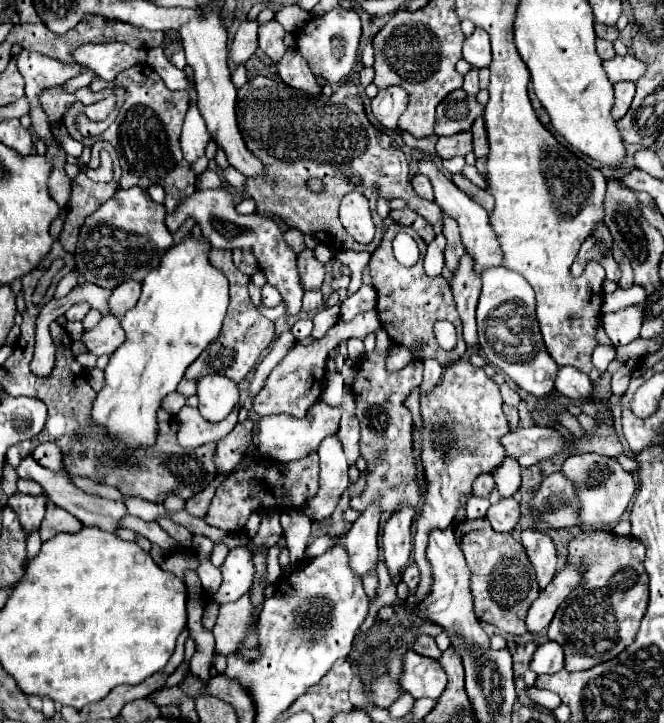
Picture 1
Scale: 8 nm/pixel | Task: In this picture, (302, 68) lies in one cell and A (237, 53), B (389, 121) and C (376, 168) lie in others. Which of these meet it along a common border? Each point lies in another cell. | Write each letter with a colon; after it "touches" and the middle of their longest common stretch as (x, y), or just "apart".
A: apart
B: apart
C: touches (297, 89)

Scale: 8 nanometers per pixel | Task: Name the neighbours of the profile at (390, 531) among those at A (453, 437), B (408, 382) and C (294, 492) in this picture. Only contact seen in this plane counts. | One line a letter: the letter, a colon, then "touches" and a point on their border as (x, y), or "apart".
A: touches (412, 547)
B: touches (406, 506)
C: apart

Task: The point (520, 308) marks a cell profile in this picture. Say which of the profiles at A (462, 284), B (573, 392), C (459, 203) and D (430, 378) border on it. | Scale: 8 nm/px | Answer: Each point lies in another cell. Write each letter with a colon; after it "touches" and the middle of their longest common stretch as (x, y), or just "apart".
A: touches (476, 309)
B: touches (555, 377)
C: touches (490, 266)
D: apart

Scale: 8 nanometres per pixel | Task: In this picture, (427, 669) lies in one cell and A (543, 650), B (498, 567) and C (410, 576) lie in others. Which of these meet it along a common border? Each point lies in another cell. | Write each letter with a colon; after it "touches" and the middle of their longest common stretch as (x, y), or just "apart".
A: apart
B: apart
C: apart

